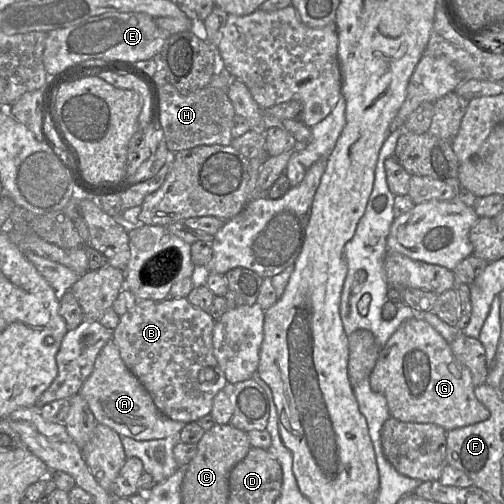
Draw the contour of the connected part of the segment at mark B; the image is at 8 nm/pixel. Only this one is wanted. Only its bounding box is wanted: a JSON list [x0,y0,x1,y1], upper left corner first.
[112,297,228,423]

